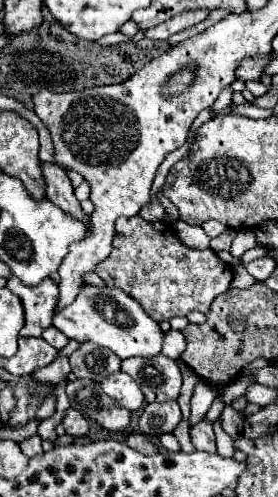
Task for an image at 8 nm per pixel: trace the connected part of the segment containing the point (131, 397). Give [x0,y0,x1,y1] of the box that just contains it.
[102,371,144,411]

